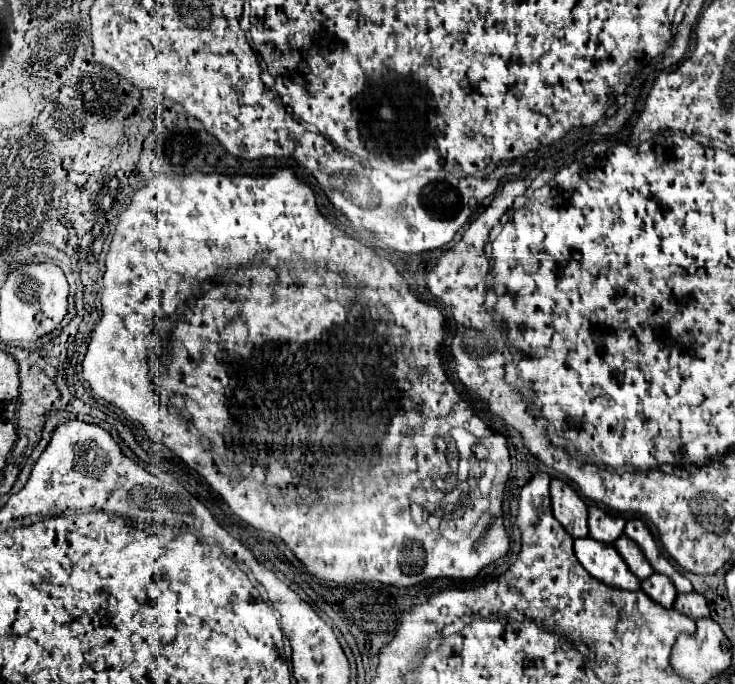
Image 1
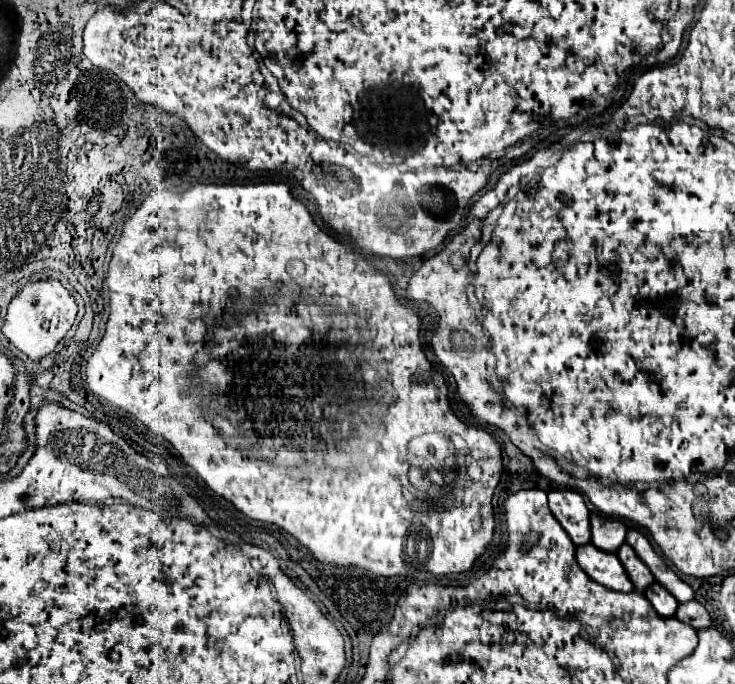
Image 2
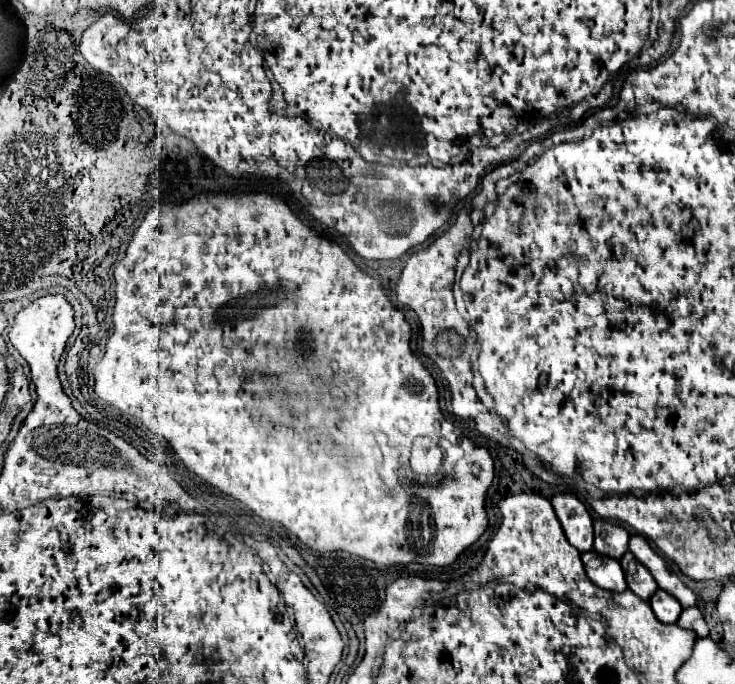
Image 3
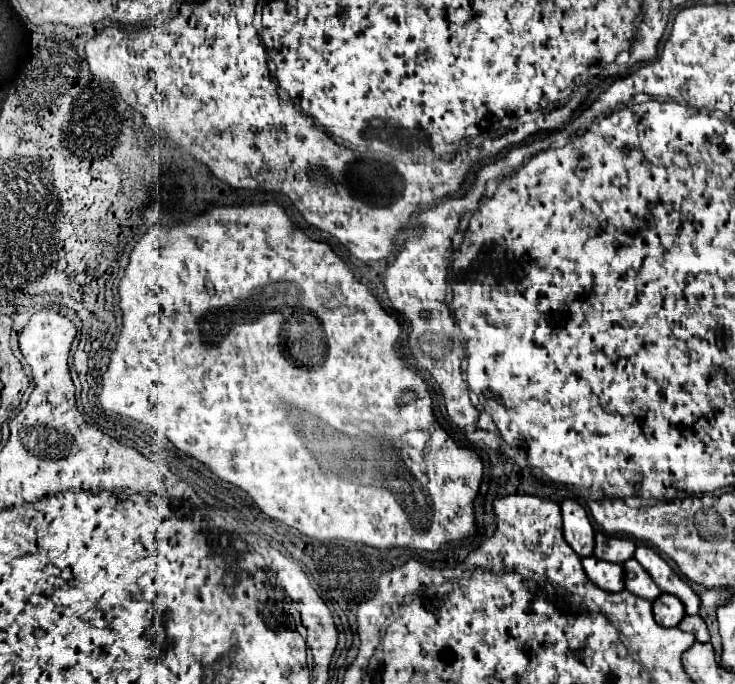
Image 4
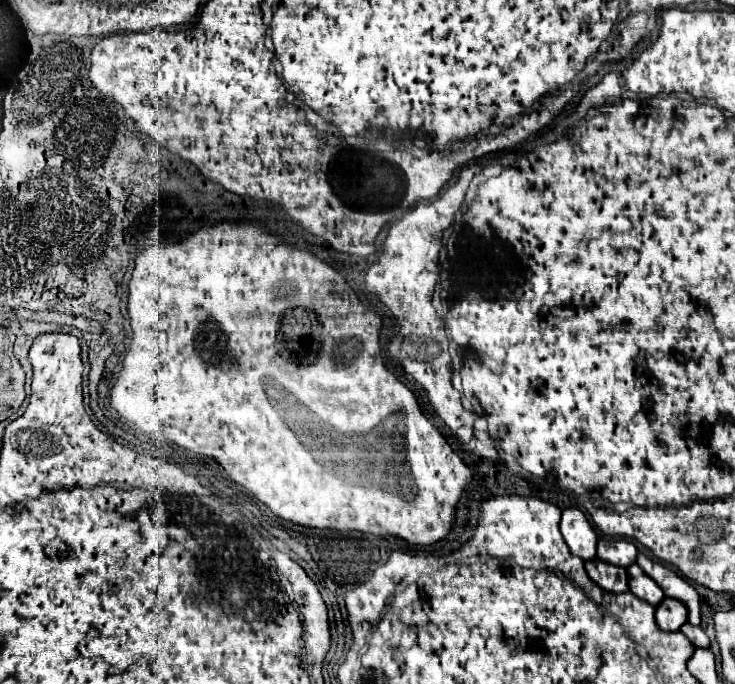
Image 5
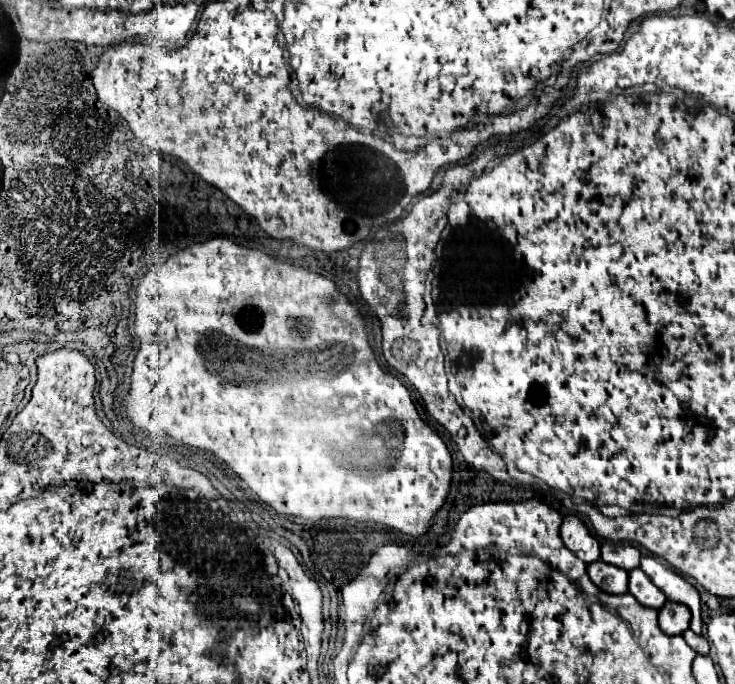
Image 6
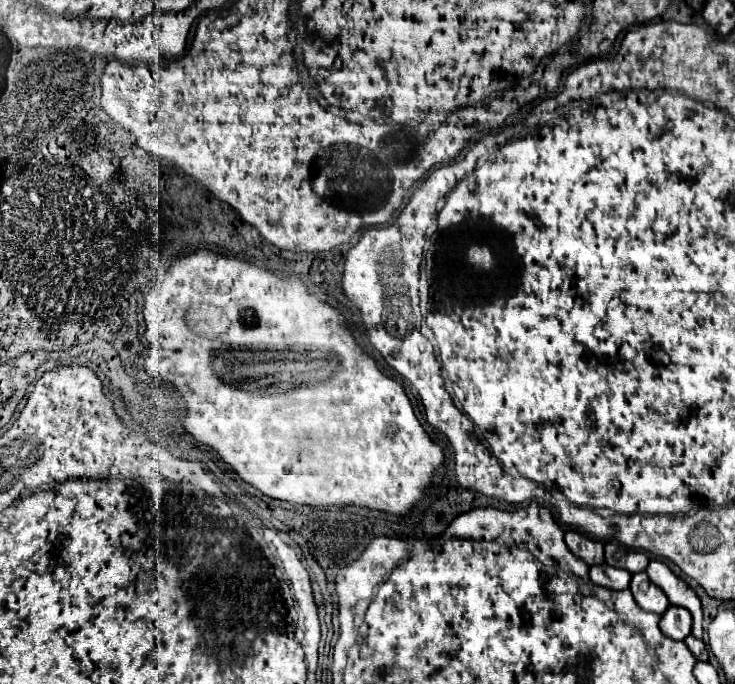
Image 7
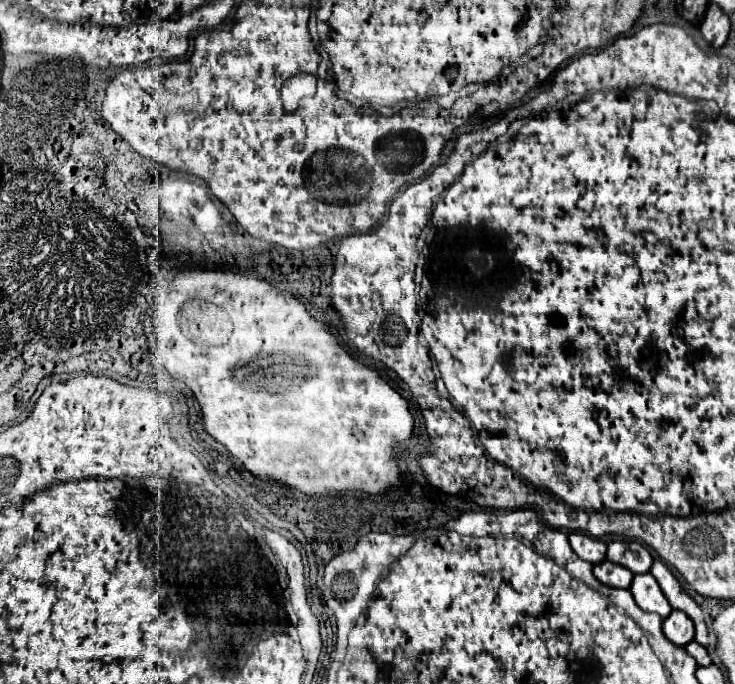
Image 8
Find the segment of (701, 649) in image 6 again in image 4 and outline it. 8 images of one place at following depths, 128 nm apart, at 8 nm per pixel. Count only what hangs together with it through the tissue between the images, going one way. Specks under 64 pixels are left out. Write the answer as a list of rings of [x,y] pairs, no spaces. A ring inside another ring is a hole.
[[[696,614],[696,616],[684,616],[682,622],[678,624],[678,628],[684,630],[684,632],[692,632],[698,642],[708,642],[708,640],[710,640],[706,622],[704,622],[698,614]]]

